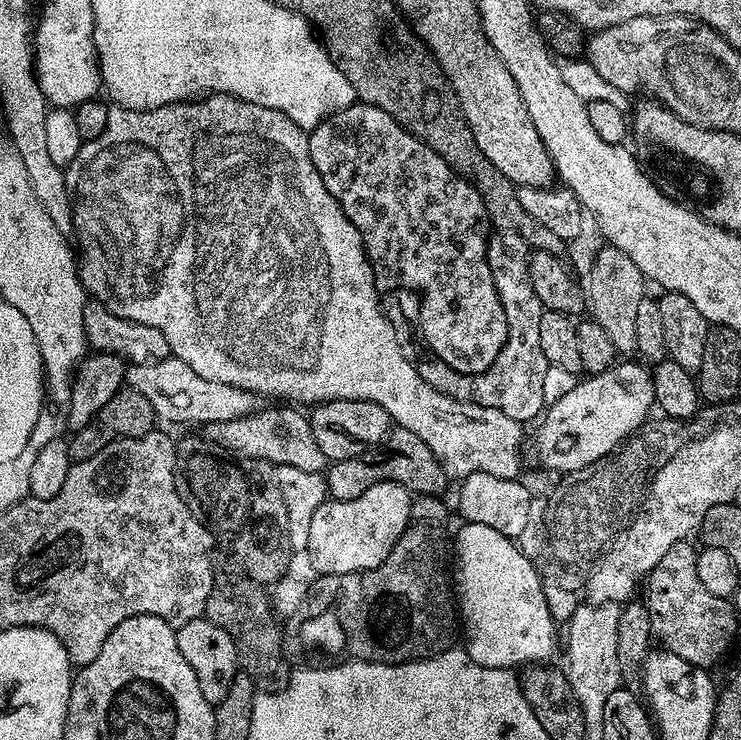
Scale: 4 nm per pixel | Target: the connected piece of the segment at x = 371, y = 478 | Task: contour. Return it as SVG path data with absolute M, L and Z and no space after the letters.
M399 426L393 427L382 443L367 452L329 463L326 479L328 494L333 500L358 498L358 494L366 494L366 490L370 490L370 486L378 482L401 484L416 496L440 496L443 488L450 483L448 473L444 471L438 458L434 458L430 446L426 446L422 438L410 434L410 430Z

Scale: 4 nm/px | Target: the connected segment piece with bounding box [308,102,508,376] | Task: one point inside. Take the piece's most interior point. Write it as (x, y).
(425, 230)

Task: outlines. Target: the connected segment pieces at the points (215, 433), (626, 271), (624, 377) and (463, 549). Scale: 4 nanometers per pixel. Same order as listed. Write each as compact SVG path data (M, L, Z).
M280 406L284 408L261 407L259 410L251 412L249 416L234 418L230 422L207 425L206 432L213 441L219 442L227 451L242 456L253 456L256 460L264 460L270 466L285 464L286 466L298 466L298 470L314 470L324 472L326 468L326 457L322 454L322 449L318 447L318 441L314 439L311 419L304 416L292 406Z
M611 246L603 247L597 250L596 257L588 268L588 277L583 277L582 280L586 312L591 320L602 326L602 330L606 330L617 353L632 354L636 352L638 342L638 302L646 299L646 281L642 270L638 270L638 266L634 266L633 260L626 258L622 250Z
M617 362L605 372L585 375L570 394L547 405L536 432L536 456L542 467L555 474L582 470L582 466L610 454L644 425L653 415L656 399L652 373L640 364Z
M467 522L461 525L454 532L454 567L450 572L450 580L454 585L454 600L458 605L462 640L464 636L463 643L469 658L478 666L513 670L551 661L551 656L556 652L556 624L552 621L548 600L540 589L542 576L537 565L535 568L524 557L523 550L516 545L519 543L514 542L513 537L498 534L498 530L490 530L490 526Z

